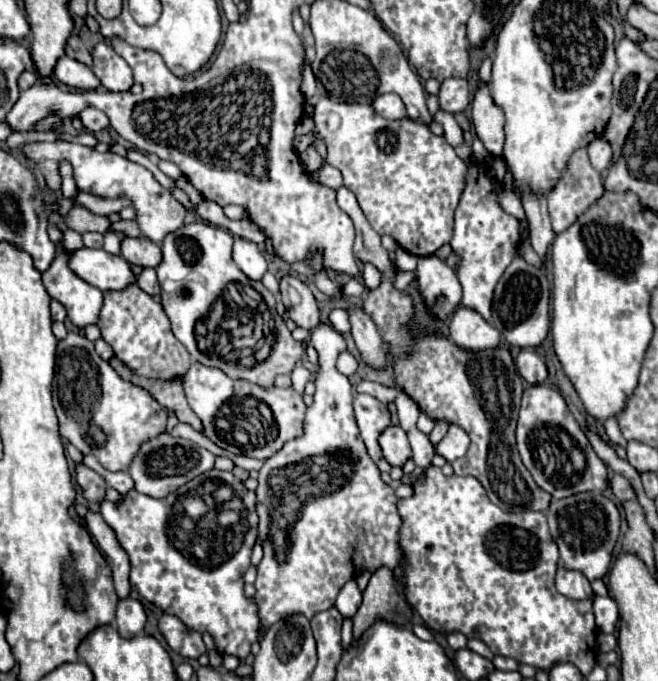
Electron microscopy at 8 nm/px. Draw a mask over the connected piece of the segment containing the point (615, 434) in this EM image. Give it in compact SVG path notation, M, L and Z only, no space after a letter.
M612 417L604 422L604 428L609 441L612 444L626 448L627 441L623 438L616 417Z

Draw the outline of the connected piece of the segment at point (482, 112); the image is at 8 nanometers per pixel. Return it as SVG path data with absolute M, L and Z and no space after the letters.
M481 81L479 89L473 97L473 127L477 137L483 141L483 145L487 147L487 151L491 155L501 155L503 151L503 111L499 109L499 105L493 101L491 91L489 91L489 83Z

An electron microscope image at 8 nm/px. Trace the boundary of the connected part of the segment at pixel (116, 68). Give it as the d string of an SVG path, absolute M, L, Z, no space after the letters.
M101 41L93 49L93 73L101 79L101 85L109 91L127 91L133 85L131 67L115 49Z

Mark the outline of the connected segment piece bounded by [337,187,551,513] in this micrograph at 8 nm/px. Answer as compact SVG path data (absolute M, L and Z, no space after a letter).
M347 187L337 189L337 203L355 223L355 257L363 263L373 263L383 273L381 285L367 291L363 311L381 327L385 341L391 345L397 383L433 421L447 419L457 423L471 437L467 455L451 463L455 473L477 477L485 487L487 497L503 511L517 513L521 511L521 505L533 511L545 511L551 503L551 495L533 481L515 447L515 423L523 385L513 365L511 353L503 347L487 349L483 353L463 353L443 337L411 339L407 321L413 317L413 303L409 295L393 289L395 271L387 249L381 245L379 233L373 231L373 227L367 223L355 195Z

